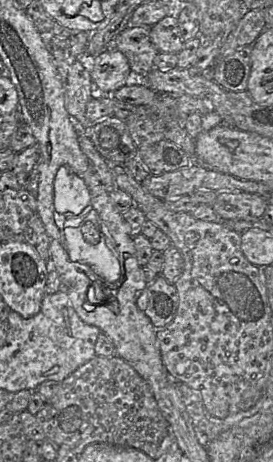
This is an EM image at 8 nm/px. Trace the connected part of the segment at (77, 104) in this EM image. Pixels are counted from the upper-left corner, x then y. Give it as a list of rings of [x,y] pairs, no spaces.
[[[67,48],[54,50],[51,54],[64,89],[66,110],[88,130],[95,124],[86,117],[86,105],[93,98],[92,90],[95,89],[91,74],[76,57],[70,56]]]

